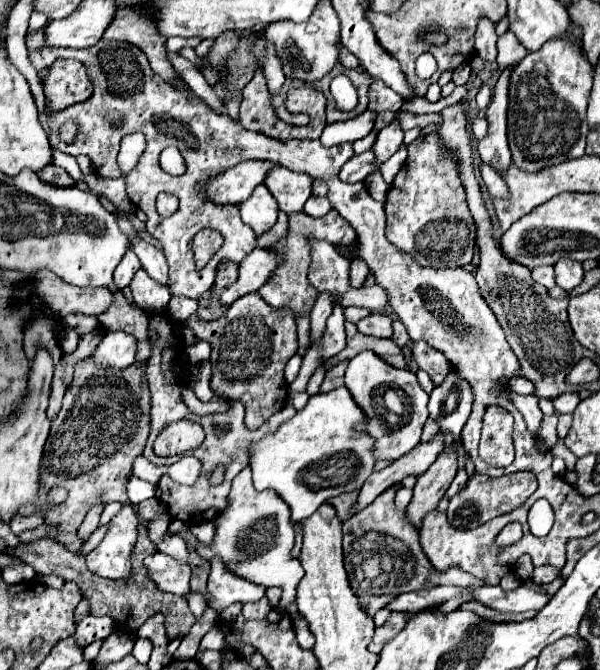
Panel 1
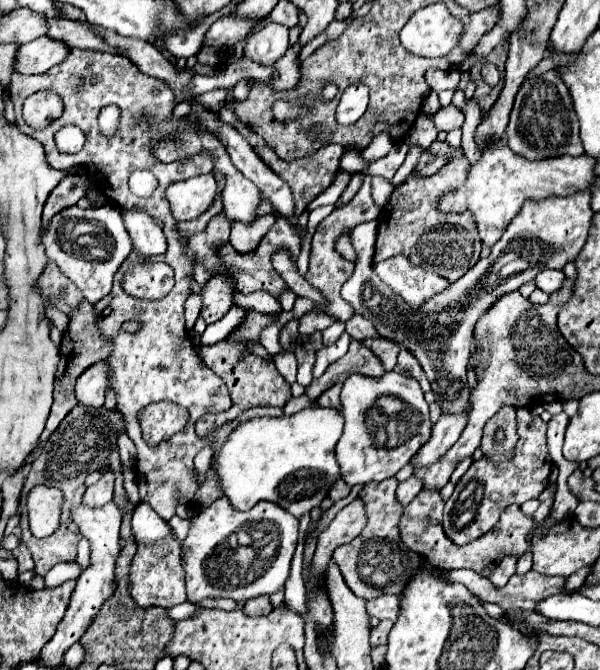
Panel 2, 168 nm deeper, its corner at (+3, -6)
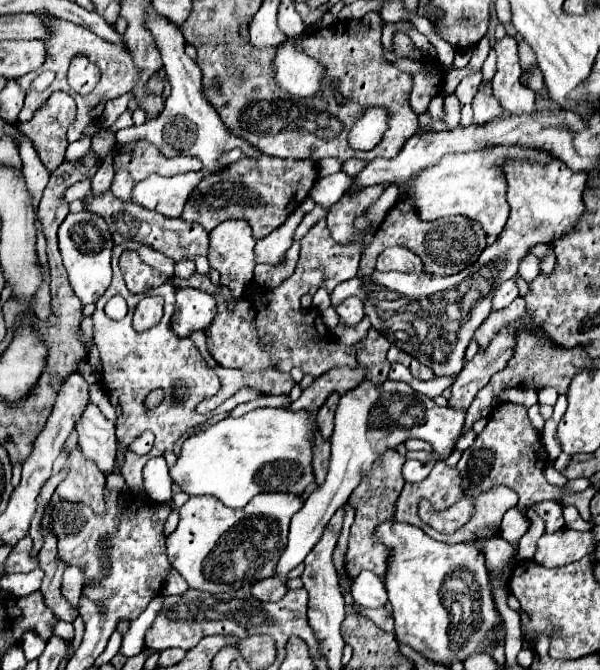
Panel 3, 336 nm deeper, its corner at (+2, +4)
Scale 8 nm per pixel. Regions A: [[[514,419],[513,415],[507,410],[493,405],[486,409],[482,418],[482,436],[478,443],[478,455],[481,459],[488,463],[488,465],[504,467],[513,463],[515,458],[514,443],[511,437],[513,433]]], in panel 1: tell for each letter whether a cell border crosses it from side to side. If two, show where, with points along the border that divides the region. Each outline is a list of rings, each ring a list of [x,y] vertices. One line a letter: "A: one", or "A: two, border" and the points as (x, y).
A: one

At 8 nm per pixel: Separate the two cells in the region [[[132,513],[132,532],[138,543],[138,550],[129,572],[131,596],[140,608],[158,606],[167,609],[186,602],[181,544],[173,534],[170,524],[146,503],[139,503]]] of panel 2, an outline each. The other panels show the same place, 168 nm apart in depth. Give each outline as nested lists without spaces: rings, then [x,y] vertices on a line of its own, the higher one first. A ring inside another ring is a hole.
[[[139,503],[132,511],[132,532],[136,543],[143,545],[158,544],[173,531],[167,520],[160,517],[149,504]]]
[[[172,533],[158,544],[138,543],[138,550],[132,560],[129,572],[131,596],[140,608],[158,606],[173,608],[187,601],[185,573],[181,556],[181,544]]]

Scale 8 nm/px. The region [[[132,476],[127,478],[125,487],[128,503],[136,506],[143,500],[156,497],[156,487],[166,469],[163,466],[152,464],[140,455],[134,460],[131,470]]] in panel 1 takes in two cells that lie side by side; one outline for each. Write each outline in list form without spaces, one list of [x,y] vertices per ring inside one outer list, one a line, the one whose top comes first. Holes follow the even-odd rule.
[[[140,455],[134,460],[131,473],[136,478],[150,482],[157,487],[160,479],[166,475],[166,469],[163,466],[152,464],[144,456]]]
[[[131,476],[127,478],[127,484],[125,487],[128,503],[136,506],[143,500],[156,497],[156,487],[150,482]]]

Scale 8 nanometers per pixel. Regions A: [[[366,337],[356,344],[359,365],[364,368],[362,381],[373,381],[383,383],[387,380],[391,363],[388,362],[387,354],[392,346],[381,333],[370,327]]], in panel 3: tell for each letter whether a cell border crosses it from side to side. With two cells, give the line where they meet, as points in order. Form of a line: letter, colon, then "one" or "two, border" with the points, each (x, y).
A: one

